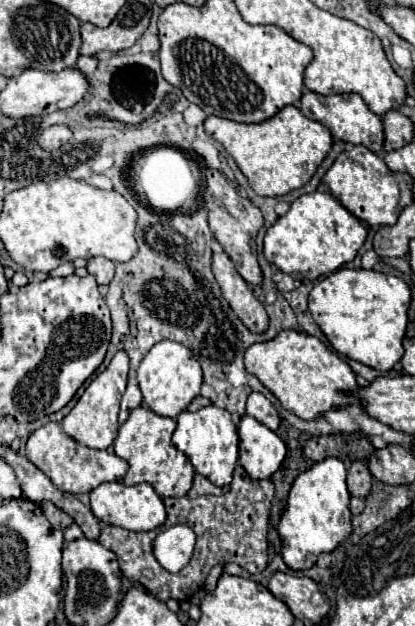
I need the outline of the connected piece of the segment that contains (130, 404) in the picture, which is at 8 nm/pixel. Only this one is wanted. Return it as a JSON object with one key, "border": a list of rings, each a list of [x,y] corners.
{"border":[[[127,384],[127,390],[125,390],[123,398],[121,398],[119,422],[123,424],[123,422],[129,418],[131,410],[135,410],[137,406],[141,406],[141,402],[143,402],[143,396],[141,396],[141,390],[139,390],[139,386],[137,386],[137,384]]]}

